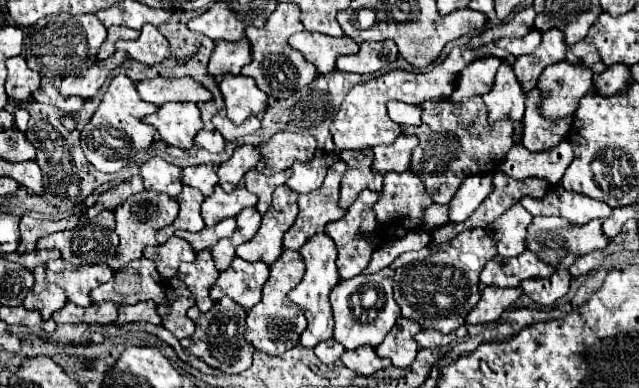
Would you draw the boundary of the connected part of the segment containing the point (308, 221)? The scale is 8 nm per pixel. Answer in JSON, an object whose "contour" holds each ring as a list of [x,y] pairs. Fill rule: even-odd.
{"contour":[[[336,160],[334,166],[330,166],[320,190],[314,190],[312,194],[304,194],[298,198],[300,212],[294,226],[284,236],[286,250],[300,250],[312,236],[322,232],[322,228],[328,222],[340,220],[346,214],[346,210],[338,206],[338,188],[344,172],[346,162]]]}

